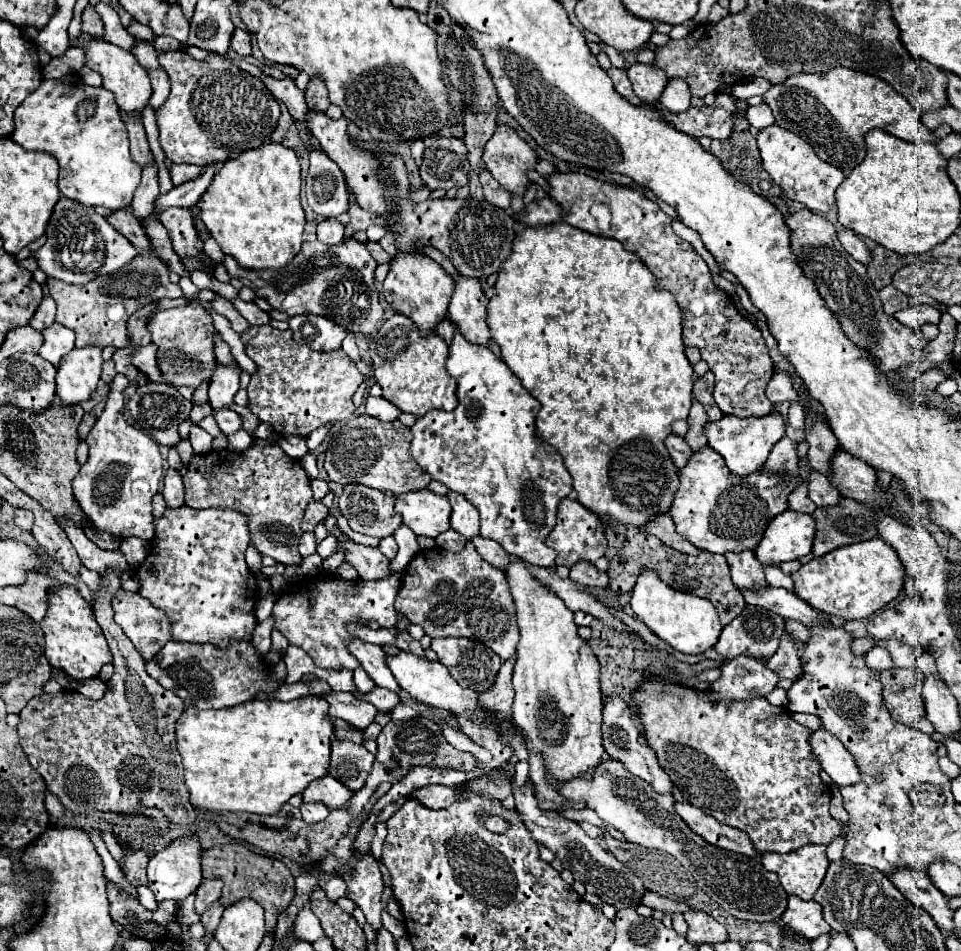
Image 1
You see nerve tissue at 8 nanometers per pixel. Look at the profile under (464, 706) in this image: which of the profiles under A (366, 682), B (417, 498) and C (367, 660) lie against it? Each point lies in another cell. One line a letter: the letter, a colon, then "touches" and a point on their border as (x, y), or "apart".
A: apart
B: apart
C: touches (392, 674)

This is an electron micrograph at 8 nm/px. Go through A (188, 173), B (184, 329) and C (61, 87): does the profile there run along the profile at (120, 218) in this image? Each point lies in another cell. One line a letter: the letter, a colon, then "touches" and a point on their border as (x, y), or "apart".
A: apart
B: apart
C: touches (122, 207)

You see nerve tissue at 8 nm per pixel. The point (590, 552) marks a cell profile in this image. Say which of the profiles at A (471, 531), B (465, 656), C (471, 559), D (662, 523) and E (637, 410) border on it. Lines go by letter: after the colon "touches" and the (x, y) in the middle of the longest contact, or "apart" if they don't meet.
A: apart
B: apart
C: apart
D: apart
E: touches (589, 509)

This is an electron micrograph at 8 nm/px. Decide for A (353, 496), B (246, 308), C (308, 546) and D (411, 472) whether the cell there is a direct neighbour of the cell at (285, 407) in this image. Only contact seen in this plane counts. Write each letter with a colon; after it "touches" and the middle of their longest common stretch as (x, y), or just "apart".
A: apart
B: touches (260, 324)
C: apart
D: touches (342, 420)

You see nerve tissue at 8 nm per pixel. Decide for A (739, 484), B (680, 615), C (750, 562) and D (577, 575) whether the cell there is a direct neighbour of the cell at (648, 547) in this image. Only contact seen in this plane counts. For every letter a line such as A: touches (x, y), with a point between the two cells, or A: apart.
A: touches (711, 552)
B: touches (679, 590)
C: touches (729, 572)
D: touches (608, 578)

